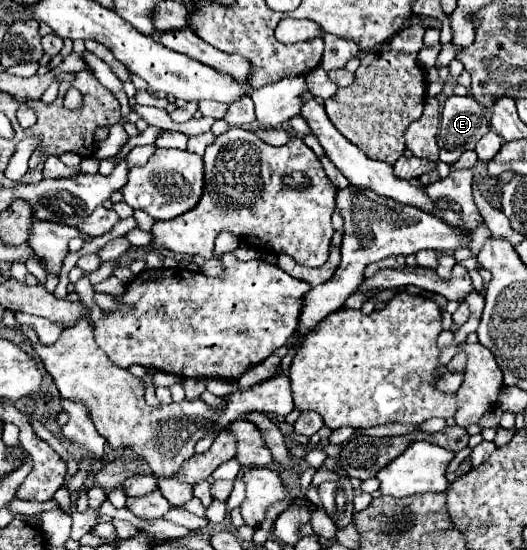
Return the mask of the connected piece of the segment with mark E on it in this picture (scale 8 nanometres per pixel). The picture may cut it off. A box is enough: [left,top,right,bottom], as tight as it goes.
[438,95,490,165]

